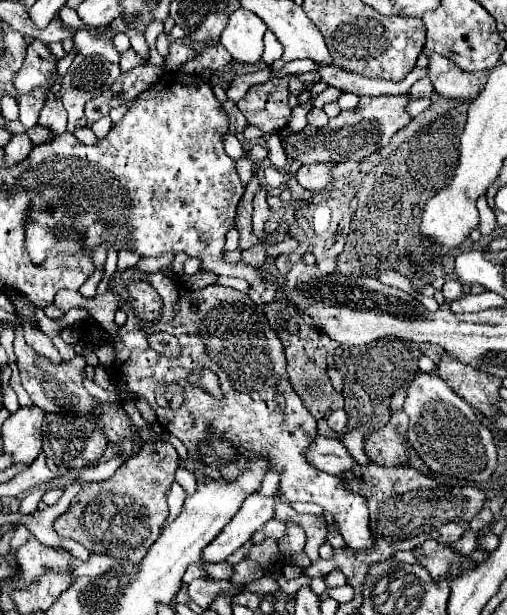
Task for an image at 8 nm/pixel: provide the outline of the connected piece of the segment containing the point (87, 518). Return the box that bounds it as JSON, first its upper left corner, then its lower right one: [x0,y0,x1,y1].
[54,442,178,560]

